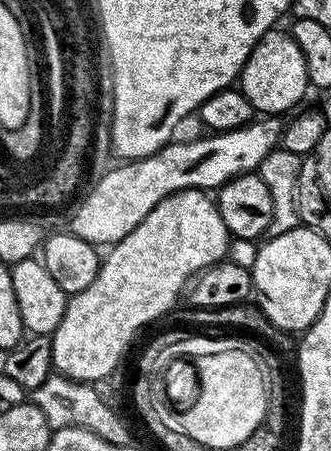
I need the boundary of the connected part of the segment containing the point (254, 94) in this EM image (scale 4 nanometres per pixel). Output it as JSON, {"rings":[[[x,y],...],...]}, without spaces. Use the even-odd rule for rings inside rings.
{"rings":[[[276,28],[261,36],[261,40],[245,60],[237,86],[260,115],[283,116],[286,110],[293,109],[306,96],[309,83],[305,56],[301,56],[301,48],[297,48],[297,40],[293,40],[291,33],[286,29]]]}

